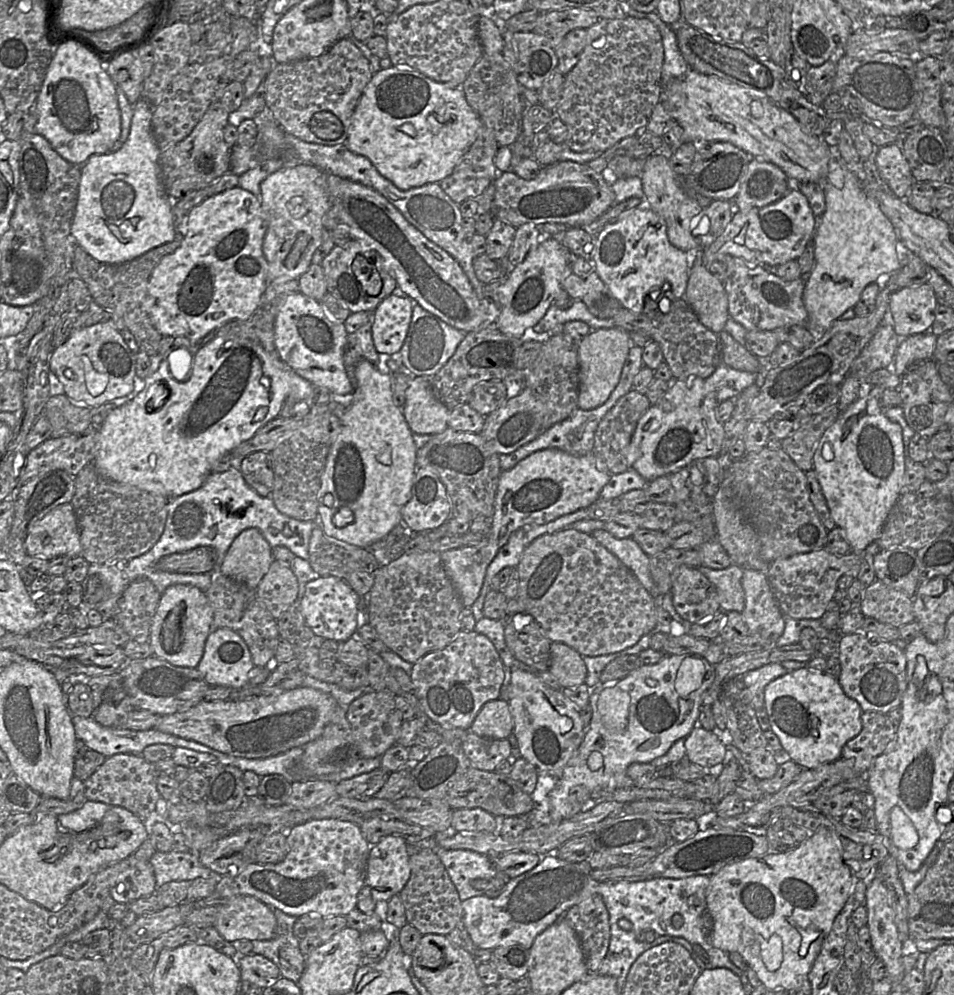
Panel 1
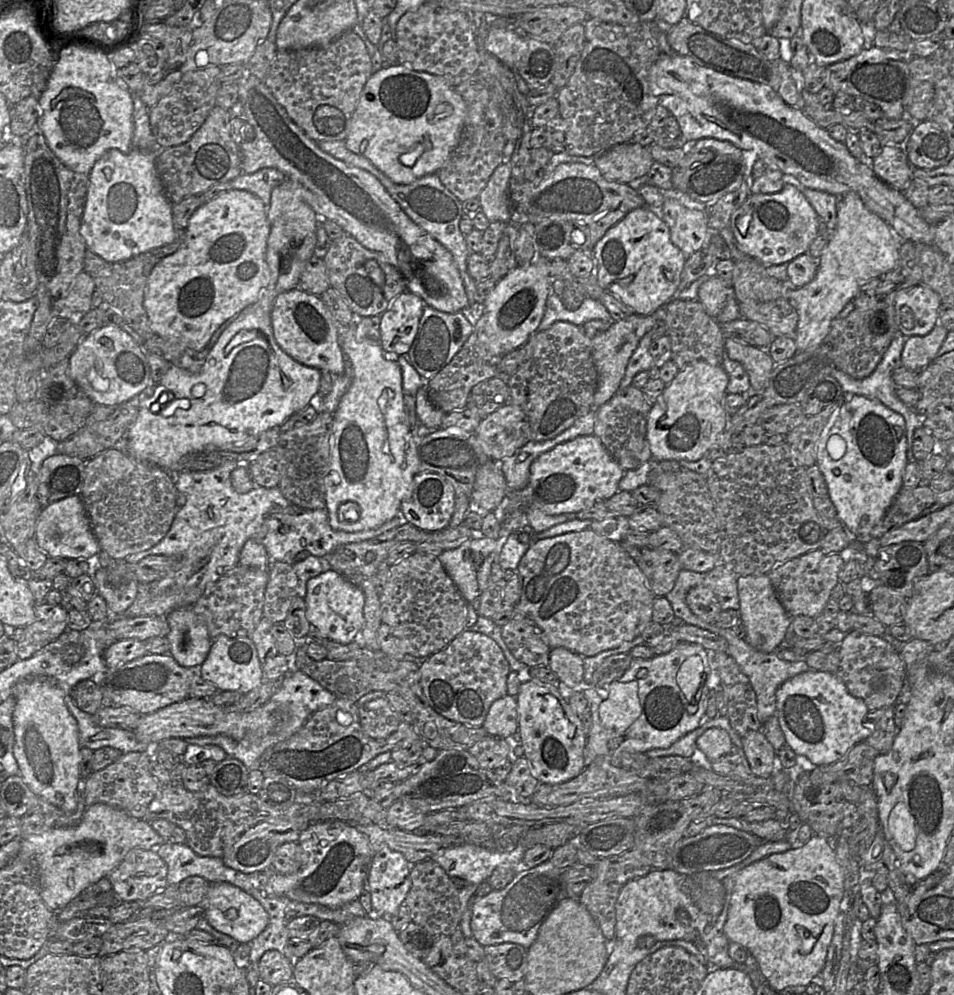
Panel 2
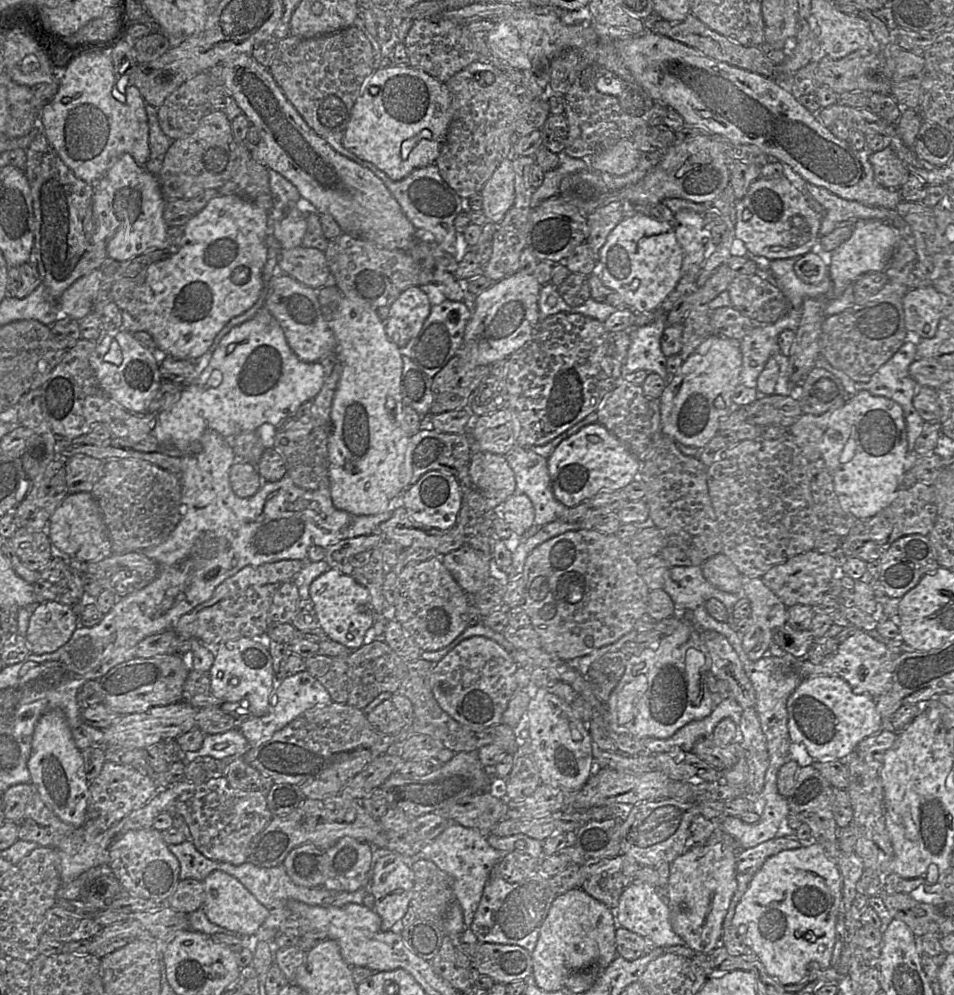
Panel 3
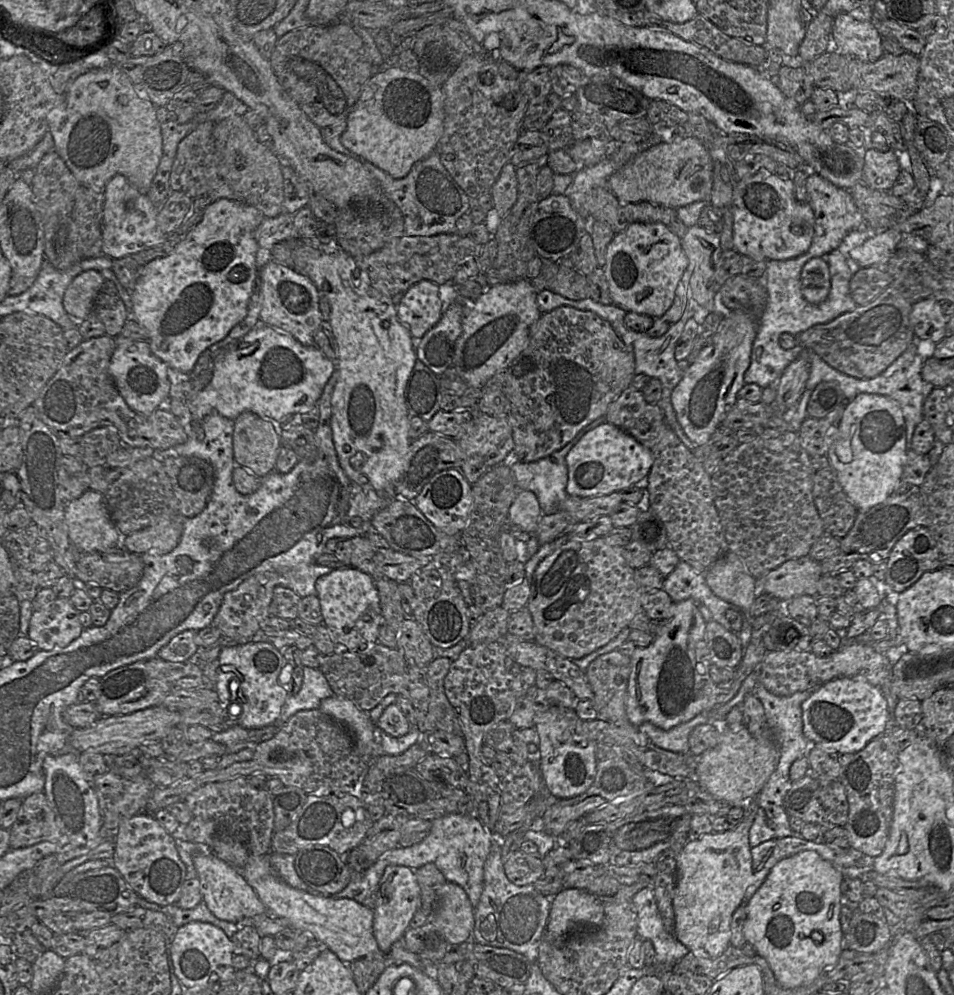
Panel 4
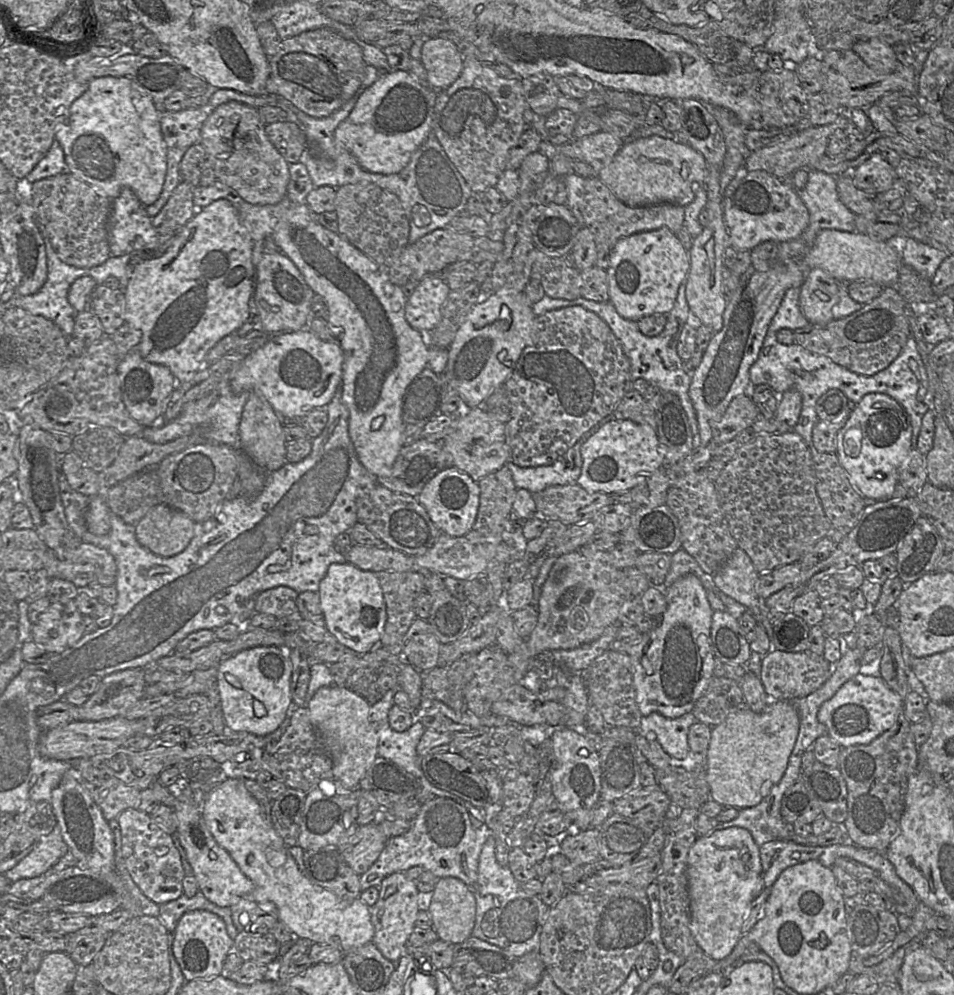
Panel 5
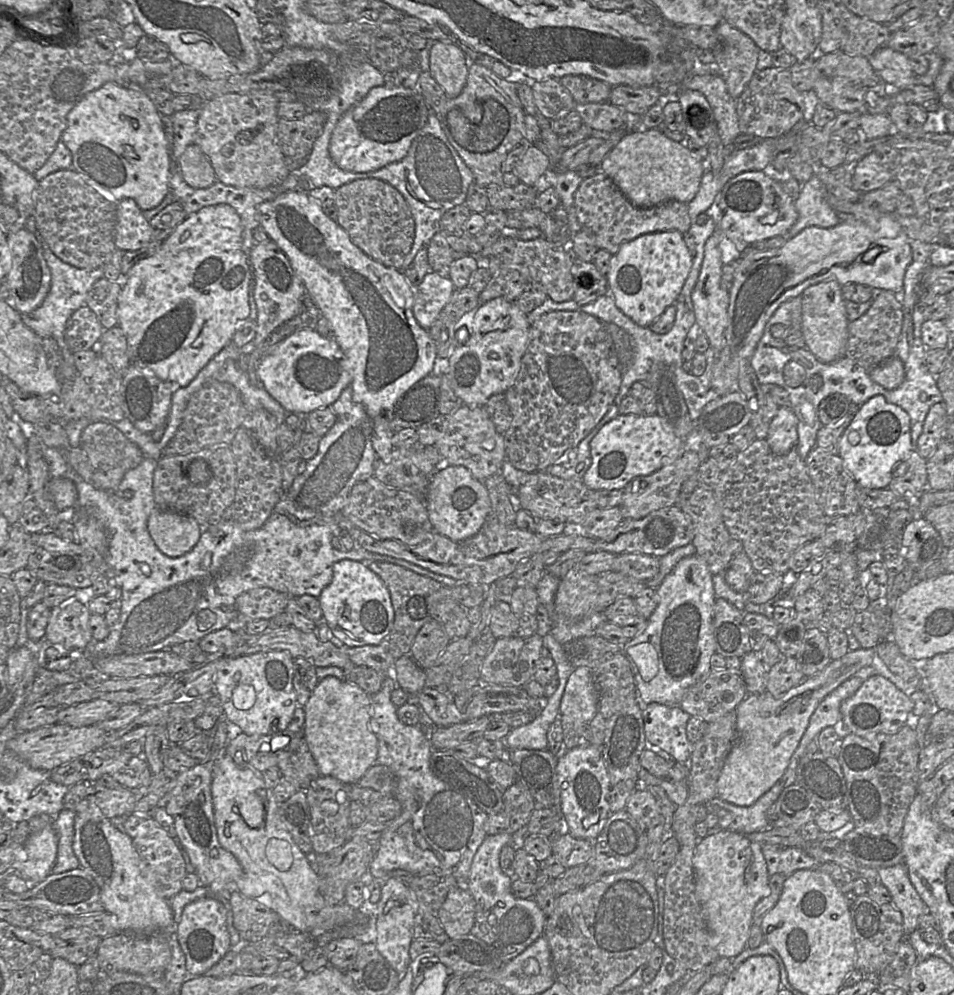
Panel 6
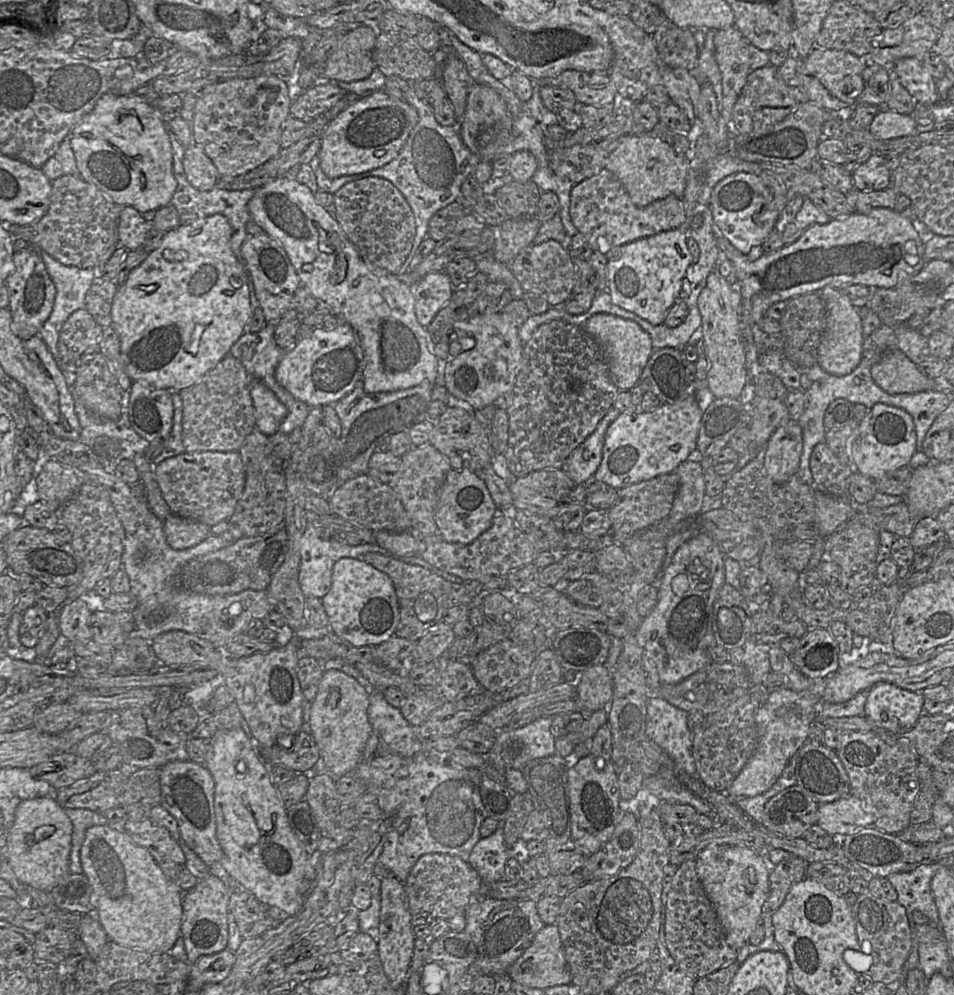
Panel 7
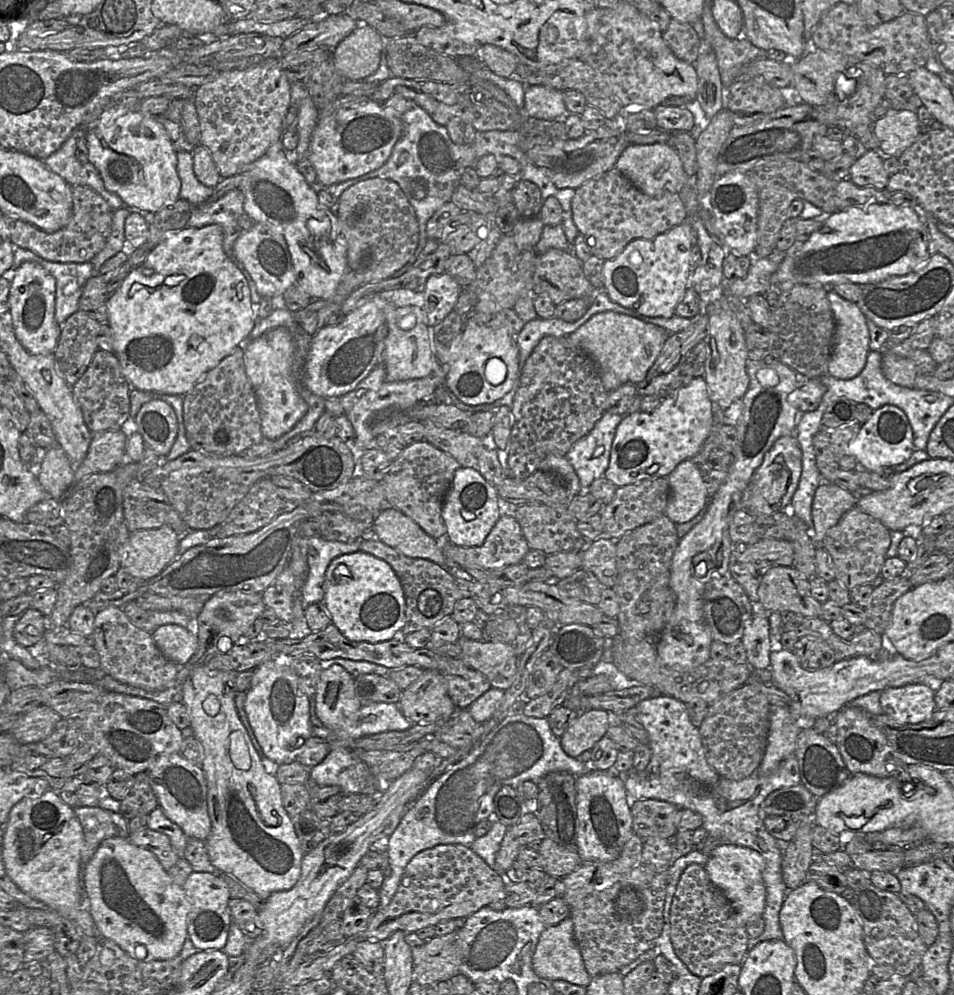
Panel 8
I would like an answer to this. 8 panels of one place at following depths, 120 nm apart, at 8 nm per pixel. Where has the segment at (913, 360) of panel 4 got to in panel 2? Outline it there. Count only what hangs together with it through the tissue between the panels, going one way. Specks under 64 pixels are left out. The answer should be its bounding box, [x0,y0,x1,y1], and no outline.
[831,332,919,461]

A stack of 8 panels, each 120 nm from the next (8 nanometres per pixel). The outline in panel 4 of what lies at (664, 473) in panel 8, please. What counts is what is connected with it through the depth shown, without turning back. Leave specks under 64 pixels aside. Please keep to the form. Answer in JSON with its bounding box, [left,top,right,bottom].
[566,423,653,497]

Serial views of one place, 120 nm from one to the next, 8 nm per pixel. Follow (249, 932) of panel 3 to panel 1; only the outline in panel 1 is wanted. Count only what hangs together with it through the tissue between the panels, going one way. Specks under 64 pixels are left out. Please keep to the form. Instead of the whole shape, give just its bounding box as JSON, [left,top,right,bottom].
[215,895,277,942]

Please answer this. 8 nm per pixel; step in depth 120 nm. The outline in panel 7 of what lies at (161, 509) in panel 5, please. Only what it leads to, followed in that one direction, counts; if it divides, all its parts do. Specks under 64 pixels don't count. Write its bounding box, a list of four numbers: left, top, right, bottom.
[163,514,210,550]

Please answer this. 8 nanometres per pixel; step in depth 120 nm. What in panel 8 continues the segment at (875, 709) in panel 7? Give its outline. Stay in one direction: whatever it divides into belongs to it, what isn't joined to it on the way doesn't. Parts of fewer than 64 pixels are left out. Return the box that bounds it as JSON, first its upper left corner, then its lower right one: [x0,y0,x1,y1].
[881,683,936,724]

